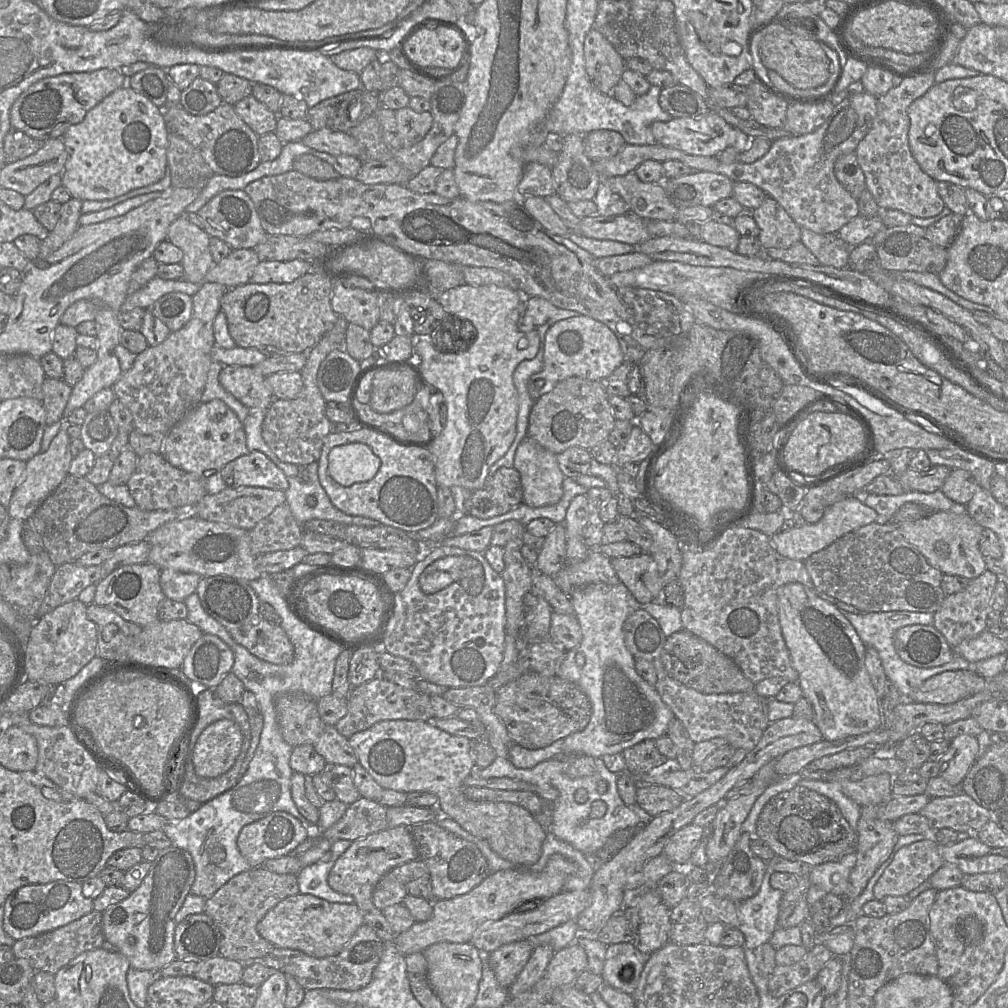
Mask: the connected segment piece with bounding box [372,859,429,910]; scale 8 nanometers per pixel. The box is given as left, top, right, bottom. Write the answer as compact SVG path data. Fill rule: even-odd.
M416 859L399 865L387 872L376 884L372 900L379 909L387 906L400 904L407 894L407 884L428 872L426 864Z

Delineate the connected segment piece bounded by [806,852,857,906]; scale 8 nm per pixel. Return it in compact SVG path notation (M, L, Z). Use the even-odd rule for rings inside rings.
M857 853L845 855L839 861L813 866L809 873L810 887L806 893L811 906L832 893L845 899L849 887L850 872L857 861Z

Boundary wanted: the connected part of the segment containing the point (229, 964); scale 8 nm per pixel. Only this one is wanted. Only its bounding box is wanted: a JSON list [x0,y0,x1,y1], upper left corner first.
[193,955,244,986]

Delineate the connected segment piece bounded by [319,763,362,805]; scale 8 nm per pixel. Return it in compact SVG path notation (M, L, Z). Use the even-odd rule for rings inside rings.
M326 763L319 775L332 787L336 795L335 799L350 805L362 797L354 785L352 768Z

